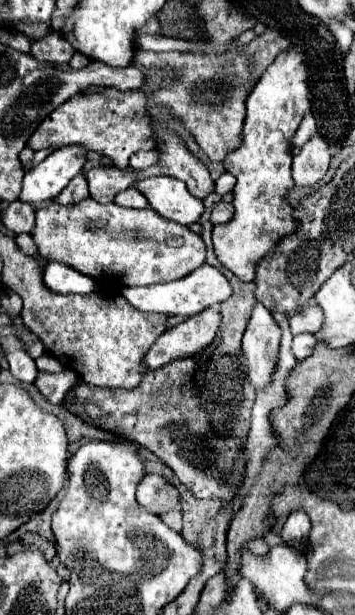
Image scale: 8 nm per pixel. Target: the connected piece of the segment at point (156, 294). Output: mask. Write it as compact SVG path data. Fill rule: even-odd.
M201 265L193 273L189 273L183 279L171 281L171 283L161 283L161 285L145 285L145 287L124 287L122 295L135 309L145 311L145 313L163 313L163 315L195 315L213 303L221 303L231 295L231 283L227 277L211 265Z

